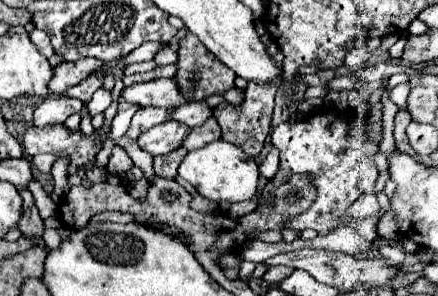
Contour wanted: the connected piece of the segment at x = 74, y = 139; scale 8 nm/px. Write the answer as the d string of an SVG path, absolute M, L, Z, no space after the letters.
M50 124L46 128L30 126L22 138L22 150L28 156L36 154L54 154L56 158L68 156L70 166L68 174L76 174L80 168L92 168L98 152L106 142L102 130L94 130L90 136L78 130L70 130L64 124Z

